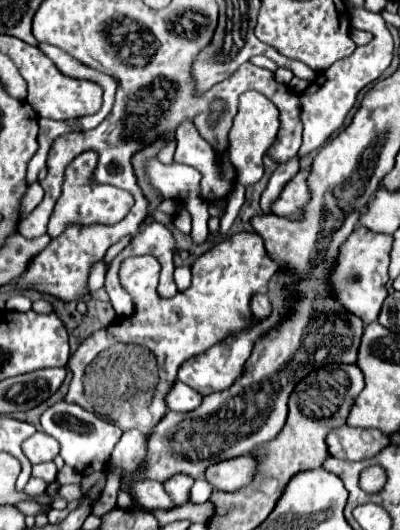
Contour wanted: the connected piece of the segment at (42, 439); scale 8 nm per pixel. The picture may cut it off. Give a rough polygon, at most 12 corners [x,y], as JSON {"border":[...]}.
{"border":[[44,432],[22,444],[32,464],[50,462],[58,442]]}

